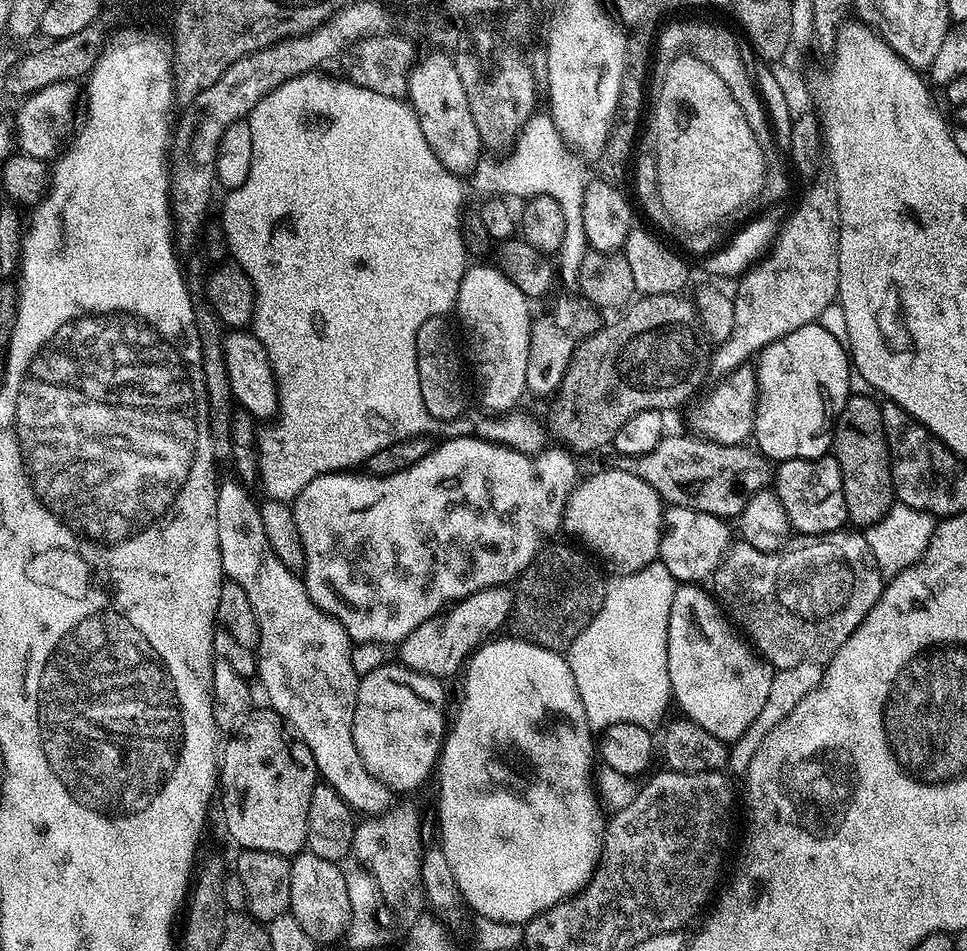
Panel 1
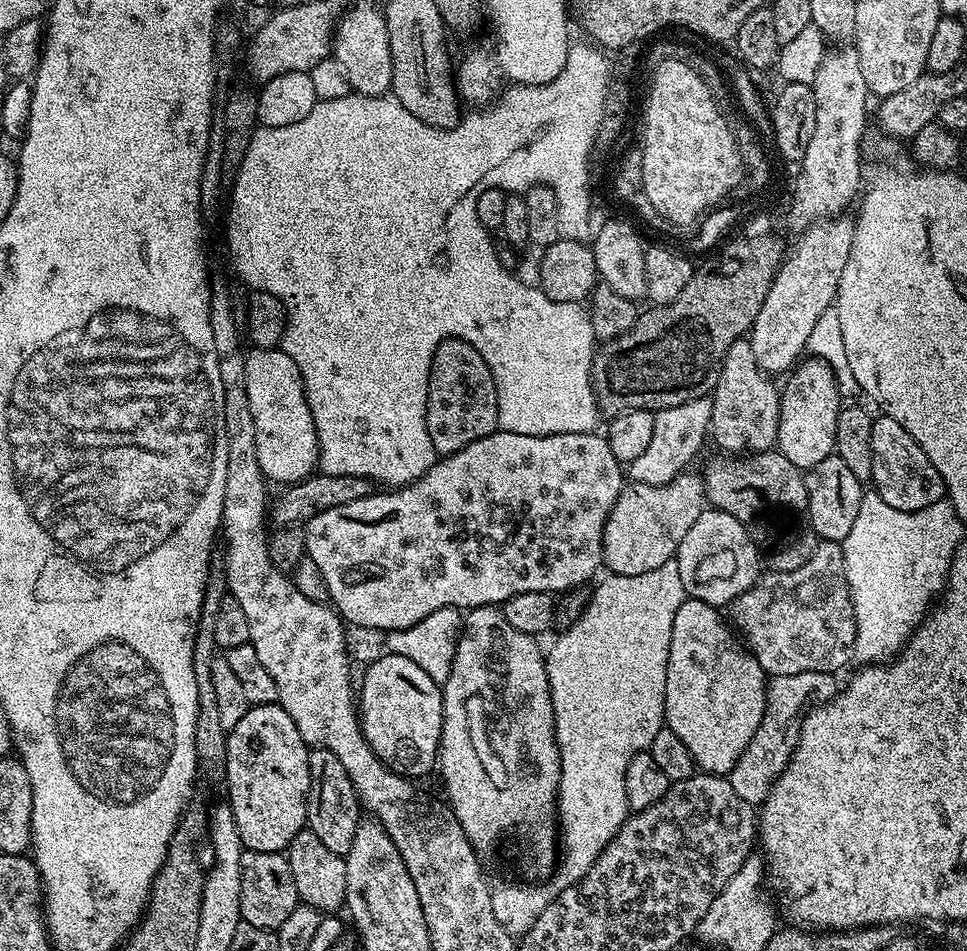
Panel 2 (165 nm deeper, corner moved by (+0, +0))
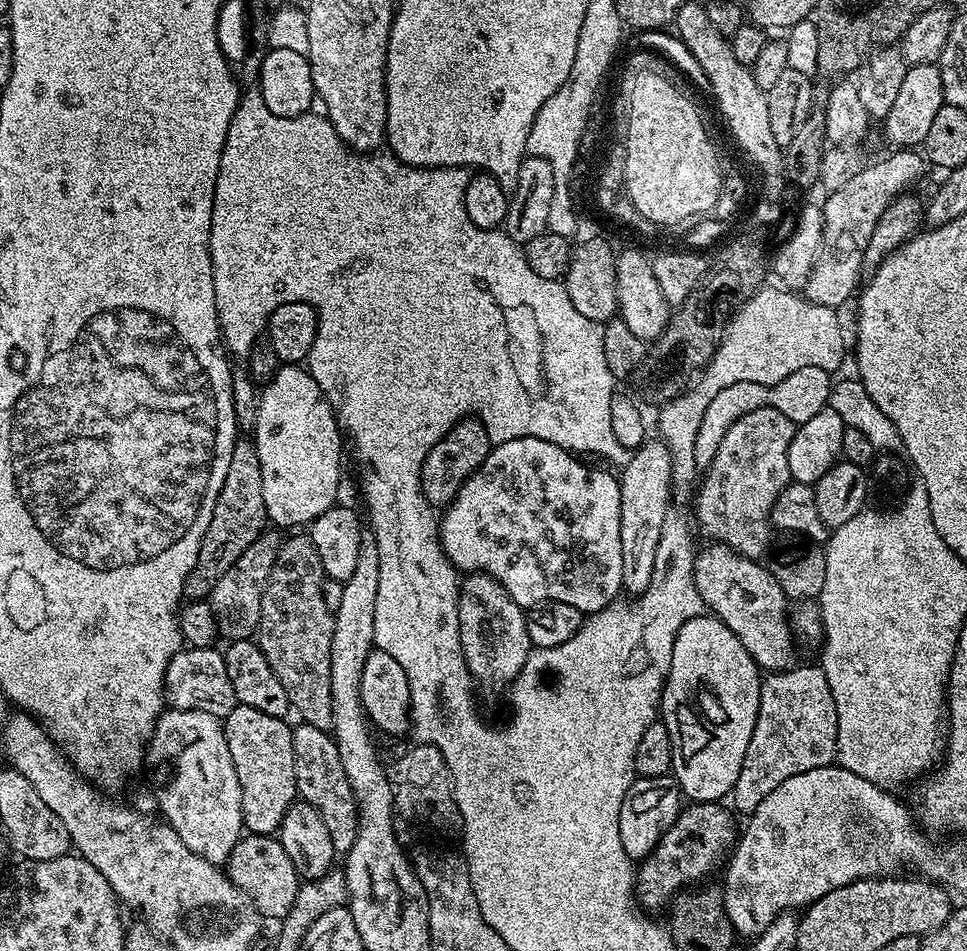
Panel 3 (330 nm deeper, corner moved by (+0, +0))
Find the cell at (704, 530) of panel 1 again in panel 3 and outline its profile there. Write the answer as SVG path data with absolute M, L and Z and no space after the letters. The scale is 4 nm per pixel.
M712 542L704 547L708 548L701 547L696 553L694 586L698 586L705 609L738 634L738 642L750 650L750 658L765 673L785 672L793 667L797 663L797 645L789 620L790 601L782 586L759 559L744 556L725 544Z

